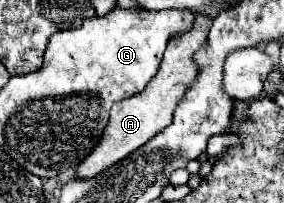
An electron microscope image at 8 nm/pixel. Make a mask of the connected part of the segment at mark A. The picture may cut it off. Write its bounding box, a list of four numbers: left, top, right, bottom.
[76,16,212,180]

